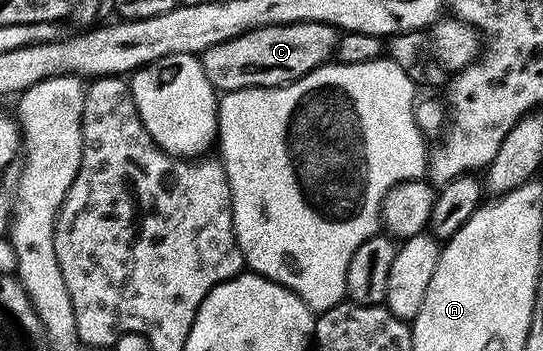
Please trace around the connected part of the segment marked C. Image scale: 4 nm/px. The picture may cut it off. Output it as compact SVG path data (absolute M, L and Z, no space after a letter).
M293 22L244 32L224 44L212 44L202 58L204 76L219 91L256 86L286 86L335 57L340 34L326 22Z

